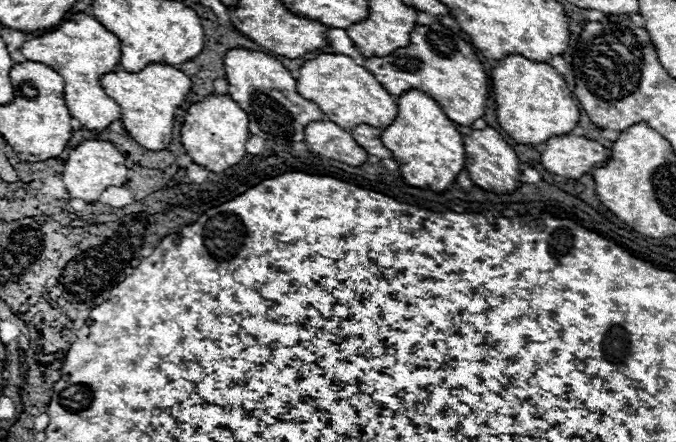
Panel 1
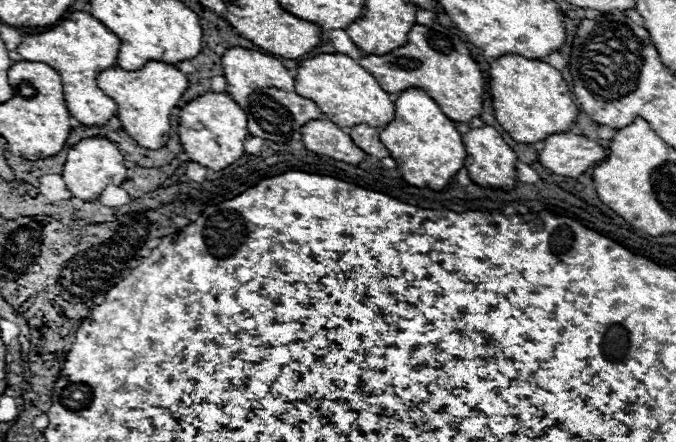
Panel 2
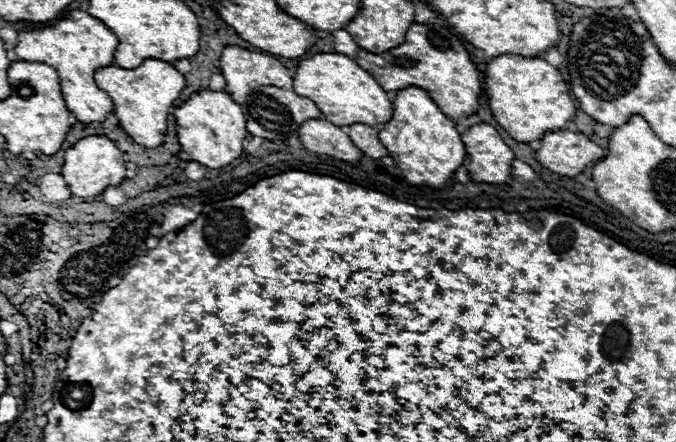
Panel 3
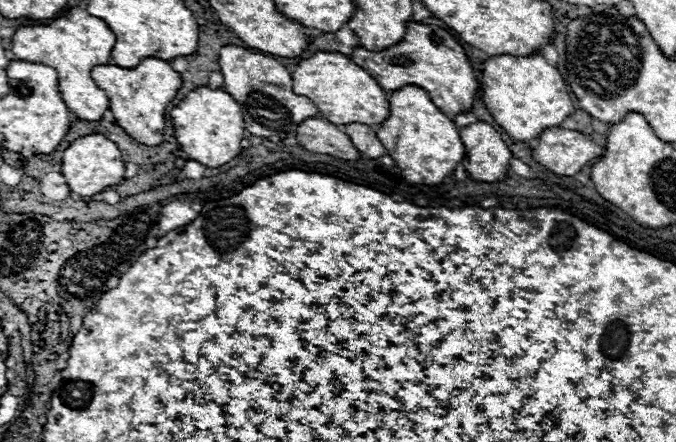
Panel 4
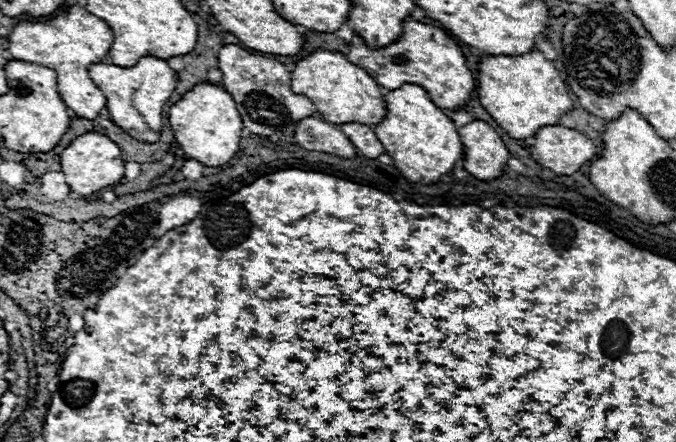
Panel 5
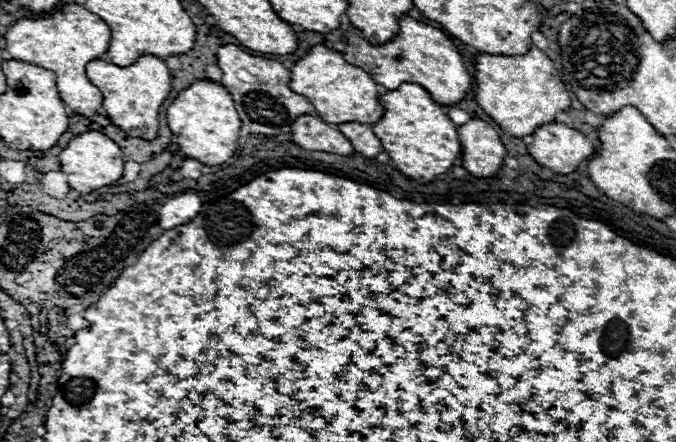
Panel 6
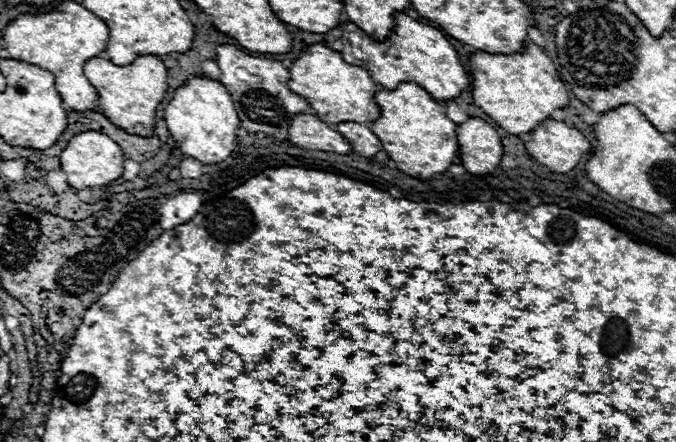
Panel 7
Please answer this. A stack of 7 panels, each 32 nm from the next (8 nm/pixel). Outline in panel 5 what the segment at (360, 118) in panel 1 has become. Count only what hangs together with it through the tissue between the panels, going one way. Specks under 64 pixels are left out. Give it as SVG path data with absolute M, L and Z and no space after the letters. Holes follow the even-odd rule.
M318 48L314 54L300 60L296 64L296 68L292 70L292 90L296 94L310 98L312 104L316 106L318 114L322 116L322 120L326 120L330 124L350 124L350 120L358 120L360 124L372 126L372 124L382 122L386 116L386 102L384 102L382 88L376 84L374 78L370 78L368 72L364 72L360 66L354 66L352 62L348 62L346 56L340 52L330 52L330 50Z

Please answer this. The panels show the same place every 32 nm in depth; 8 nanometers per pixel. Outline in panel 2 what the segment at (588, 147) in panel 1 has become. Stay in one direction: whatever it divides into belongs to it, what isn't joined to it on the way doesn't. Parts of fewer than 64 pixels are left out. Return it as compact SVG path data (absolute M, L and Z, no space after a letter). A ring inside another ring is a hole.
M572 132L554 134L544 140L544 148L540 150L540 164L554 174L578 178L592 164L606 158L606 150L586 136L576 136Z

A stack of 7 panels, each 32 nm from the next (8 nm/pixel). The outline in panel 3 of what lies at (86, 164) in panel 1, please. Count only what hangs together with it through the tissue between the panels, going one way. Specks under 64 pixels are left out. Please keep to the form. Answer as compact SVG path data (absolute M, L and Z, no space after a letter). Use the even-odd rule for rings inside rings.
M86 136L86 138L78 140L78 144L74 144L72 148L66 150L62 176L64 176L64 182L68 184L72 196L96 198L106 186L110 186L110 184L118 186L126 180L126 166L124 166L122 152L118 150L118 146L112 140L108 140L106 136Z

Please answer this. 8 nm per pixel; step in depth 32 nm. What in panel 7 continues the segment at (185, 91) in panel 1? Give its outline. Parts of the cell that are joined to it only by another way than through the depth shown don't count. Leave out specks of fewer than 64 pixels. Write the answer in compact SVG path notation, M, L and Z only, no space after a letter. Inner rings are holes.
M140 56L128 66L116 66L104 58L92 58L84 64L84 74L100 94L100 108L112 124L134 132L136 136L152 136L156 124L156 108L168 92L168 68L156 56Z

